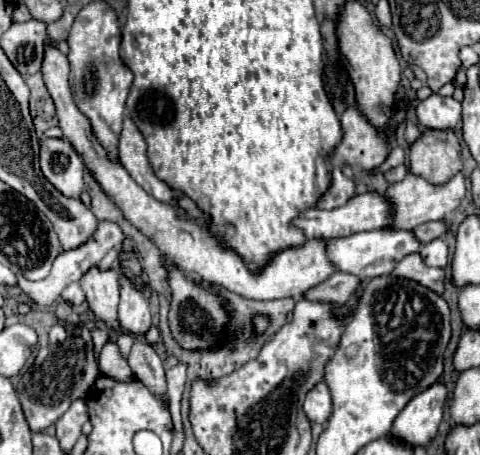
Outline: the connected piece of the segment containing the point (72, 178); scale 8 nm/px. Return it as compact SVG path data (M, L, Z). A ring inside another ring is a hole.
M61 138L41 140L39 162L41 162L41 172L45 174L45 178L61 194L69 198L81 196L85 164L67 140L61 140Z

